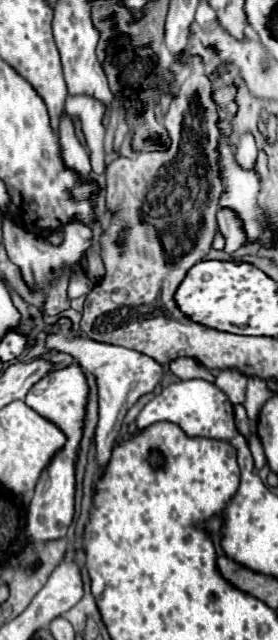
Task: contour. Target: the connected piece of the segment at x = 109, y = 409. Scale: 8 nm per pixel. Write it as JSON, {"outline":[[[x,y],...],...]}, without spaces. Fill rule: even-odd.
{"outline":[[[61,320],[59,322],[59,332],[51,334],[47,338],[47,346],[51,350],[61,350],[71,354],[83,370],[93,372],[97,376],[97,386],[99,386],[99,426],[97,426],[97,434],[95,434],[95,462],[97,462],[97,476],[95,480],[99,480],[105,474],[105,468],[109,466],[109,456],[117,444],[119,438],[119,430],[123,424],[123,418],[127,414],[127,410],[147,392],[153,392],[155,384],[161,380],[163,376],[163,368],[149,356],[129,350],[129,348],[121,348],[121,346],[109,346],[109,344],[101,344],[101,342],[93,342],[89,338],[77,336],[77,334],[69,334],[69,320]]]}

